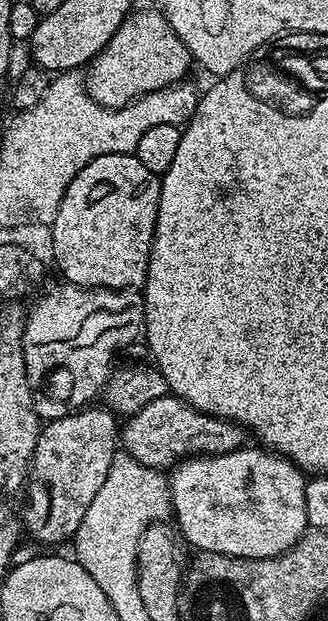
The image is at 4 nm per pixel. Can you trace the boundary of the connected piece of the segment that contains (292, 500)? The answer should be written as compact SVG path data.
M244 448L234 450L228 454L221 456L200 456L197 458L189 458L174 467L169 474L169 485L171 488L171 508L173 511L173 522L179 525L179 530L183 533L182 541L188 542L194 549L199 552L213 552L214 554L224 554L225 556L233 556L234 558L277 558L280 554L284 554L290 546L297 544L297 540L307 533L309 527L307 524L307 513L305 512L305 488L308 479L305 477L304 471L300 470L294 462L290 462L283 455L274 453L266 448Z

